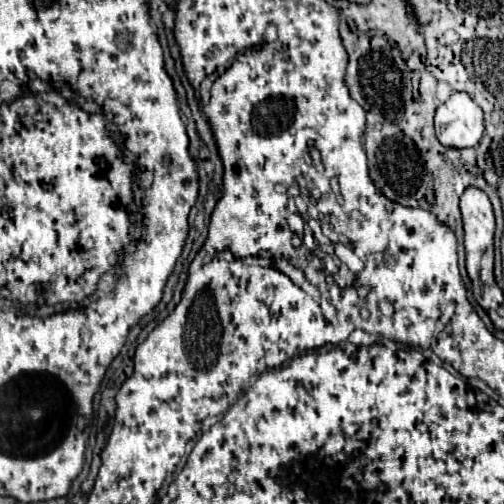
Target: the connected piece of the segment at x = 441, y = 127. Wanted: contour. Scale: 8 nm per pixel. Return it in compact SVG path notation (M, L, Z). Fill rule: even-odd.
M453 92L437 108L435 136L447 148L475 148L483 136L481 108L465 92Z

